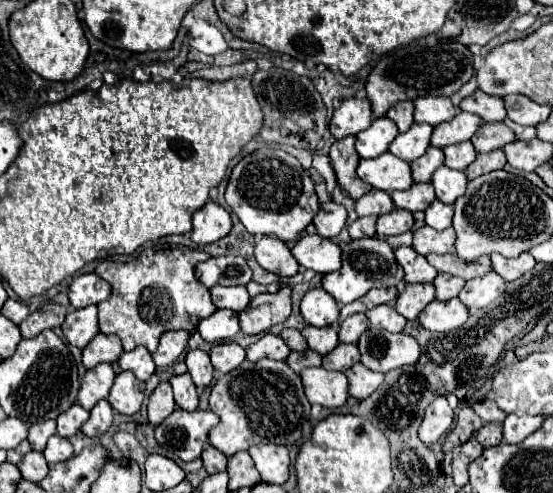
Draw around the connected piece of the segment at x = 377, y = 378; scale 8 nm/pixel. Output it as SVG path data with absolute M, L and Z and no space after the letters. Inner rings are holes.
M362 363L348 367L348 371L344 371L344 373L348 377L348 393L356 399L366 399L366 395L370 395L384 381L382 373L374 373L368 367L364 367Z

